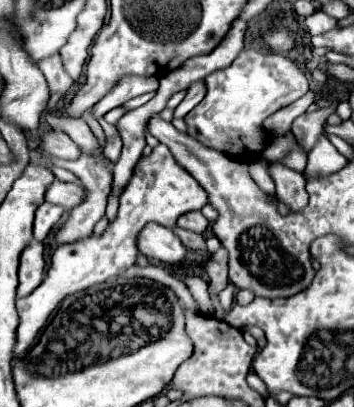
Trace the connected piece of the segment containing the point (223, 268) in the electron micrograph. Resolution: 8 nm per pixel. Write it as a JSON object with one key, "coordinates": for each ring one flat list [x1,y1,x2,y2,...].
{"coordinates":[[218,249,216,253,212,253,210,259,206,259,202,267,206,269,206,273,210,277,210,283,208,283,210,293,220,293,228,283,228,255,226,255,226,249]]}

